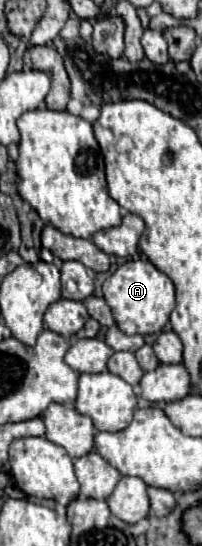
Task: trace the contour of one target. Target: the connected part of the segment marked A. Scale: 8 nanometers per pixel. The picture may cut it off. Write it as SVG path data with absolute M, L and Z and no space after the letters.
M129 260L119 266L103 284L103 298L113 312L115 324L125 334L161 332L175 308L175 286L149 260Z

